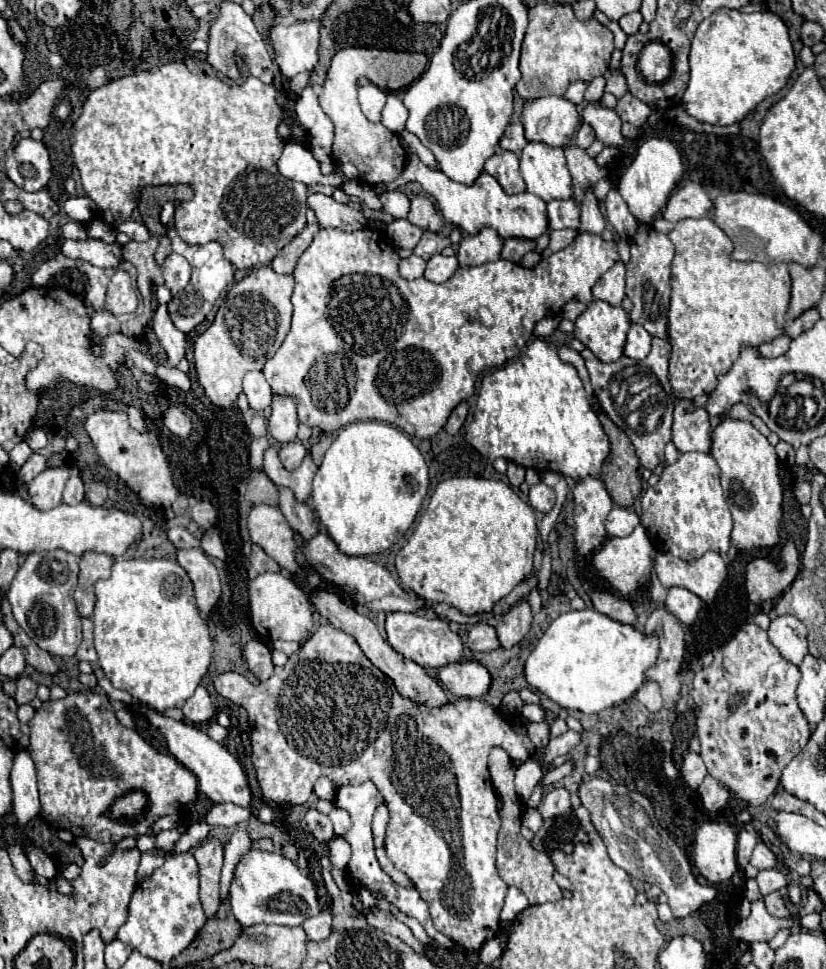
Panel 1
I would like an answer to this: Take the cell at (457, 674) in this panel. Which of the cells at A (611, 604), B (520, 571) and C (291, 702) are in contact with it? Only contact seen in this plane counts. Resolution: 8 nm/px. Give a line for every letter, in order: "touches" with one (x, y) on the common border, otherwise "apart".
A: apart
B: apart
C: touches (468, 697)

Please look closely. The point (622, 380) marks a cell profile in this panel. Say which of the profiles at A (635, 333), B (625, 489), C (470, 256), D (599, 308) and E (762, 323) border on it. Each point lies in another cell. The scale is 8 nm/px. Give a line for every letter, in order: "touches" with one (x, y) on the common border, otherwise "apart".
A: touches (644, 356)
B: touches (626, 435)
C: apart
D: touches (599, 358)
E: touches (668, 369)

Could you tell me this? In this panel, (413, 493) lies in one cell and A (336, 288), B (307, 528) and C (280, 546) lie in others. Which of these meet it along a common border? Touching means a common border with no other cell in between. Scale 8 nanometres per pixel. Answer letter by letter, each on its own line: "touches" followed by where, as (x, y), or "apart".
A: touches (378, 420)
B: touches (315, 514)
C: apart

